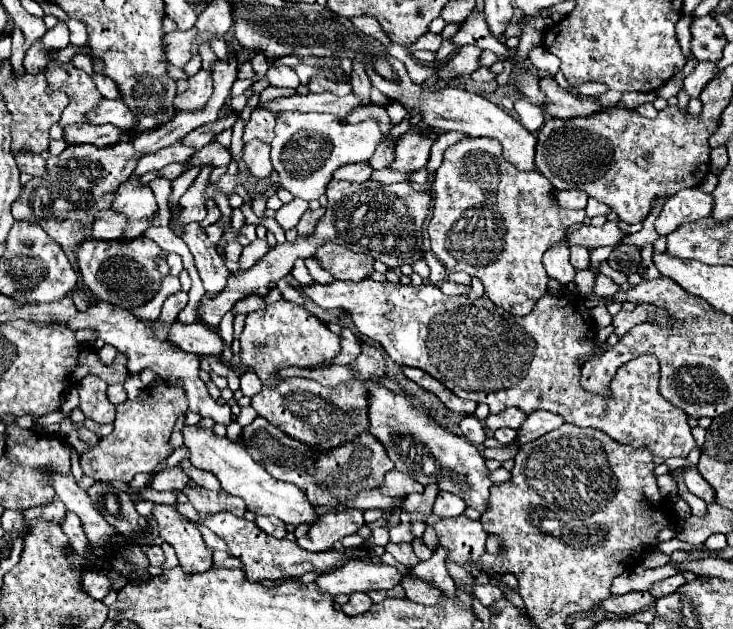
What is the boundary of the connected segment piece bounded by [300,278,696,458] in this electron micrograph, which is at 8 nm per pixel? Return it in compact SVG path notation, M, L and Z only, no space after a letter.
M372 278L360 282L344 282L334 280L330 284L304 284L300 286L302 294L312 298L320 308L342 308L348 310L360 334L376 340L390 352L390 358L404 366L416 366L436 380L440 380L448 390L452 390L460 398L468 398L474 402L486 402L492 414L498 414L510 406L524 410L526 414L534 410L548 410L564 416L568 424L576 424L582 428L598 428L606 432L616 442L628 444L632 448L650 448L656 456L688 456L688 452L696 446L696 440L690 434L690 426L686 422L686 412L670 404L660 396L658 390L658 360L656 356L636 356L626 366L620 366L610 384L610 396L596 396L584 388L580 388L580 370L578 362L582 356L592 358L604 352L604 344L596 340L594 322L590 316L590 308L584 304L584 296L580 292L560 292L560 294L544 294L534 310L520 318L512 316L500 306L492 304L488 296L480 296L478 300L470 300L468 296L446 296L434 284L420 286L404 286L392 282L374 282Z

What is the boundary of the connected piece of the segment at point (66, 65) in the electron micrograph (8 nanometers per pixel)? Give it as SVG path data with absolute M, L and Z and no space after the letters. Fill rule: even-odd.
M52 60L46 66L46 76L52 90L62 90L70 98L70 104L60 116L60 128L70 124L86 124L86 114L102 100L92 76L88 76L84 70L78 70L72 62L58 60Z

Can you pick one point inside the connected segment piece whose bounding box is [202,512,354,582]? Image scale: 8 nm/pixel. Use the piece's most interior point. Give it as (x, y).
(264, 557)

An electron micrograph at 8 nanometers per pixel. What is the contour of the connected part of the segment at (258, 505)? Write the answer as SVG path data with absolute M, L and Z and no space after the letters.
M184 426L182 434L184 434L184 444L192 452L190 462L200 470L212 472L224 484L224 490L234 496L240 496L246 502L246 508L254 512L256 516L272 514L272 516L278 516L282 522L294 524L294 526L302 522L310 522L310 524L316 522L318 516L314 514L304 492L290 482L276 480L270 476L258 462L250 458L250 454L240 444L230 442L228 438L218 438L210 428Z

